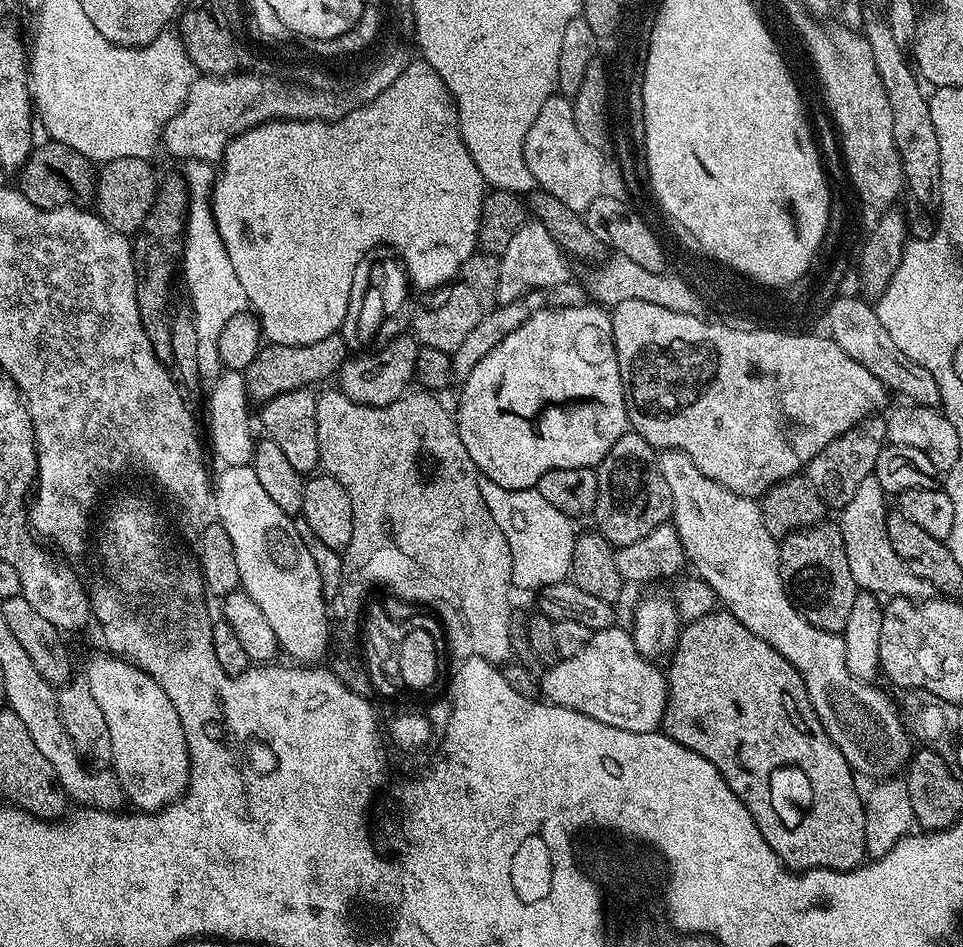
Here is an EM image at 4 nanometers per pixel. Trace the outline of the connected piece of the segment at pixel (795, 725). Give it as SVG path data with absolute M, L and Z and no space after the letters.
M727 610L687 621L680 629L668 662L664 735L714 765L732 793L750 810L758 830L762 830L764 843L774 850L776 859L793 870L832 868L846 872L861 867L866 856L862 792L856 789L857 777L842 750L834 746L818 714L814 714L798 670L770 642L762 642L758 634L750 634Z

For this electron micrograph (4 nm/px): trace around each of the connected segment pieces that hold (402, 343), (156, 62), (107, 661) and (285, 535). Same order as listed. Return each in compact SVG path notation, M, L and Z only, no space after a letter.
M407 335L396 336L388 344L375 350L349 355L338 373L339 391L344 392L346 398L366 406L386 406L402 399L409 391L408 383L413 383L421 350L421 345L411 335Z
M41 3L38 10L40 17L36 20L36 45L30 48L30 87L32 89L32 99L34 101L35 111L38 113L38 120L44 123L44 128L49 133L51 139L58 141L59 144L70 146L70 150L78 150L78 154L82 154L86 159L93 162L107 162L109 160L117 160L118 158L142 158L146 161L153 159L152 155L156 152L156 144L161 143L162 133L166 122L170 122L170 118L174 118L174 114L178 114L178 110L182 110L182 106L186 102L186 98L190 94L190 86L197 78L197 70L194 62L190 58L190 54L186 54L184 44L181 42L179 35L173 34L166 30L158 38L154 38L152 44L142 44L138 48L125 46L120 42L113 42L102 38L102 34L94 28L94 22L90 22L90 18L86 18L85 12L72 12L72 10L54 10L52 4Z
M104 650L89 658L86 683L94 702L98 702L98 710L102 710L102 718L106 718L112 747L110 768L116 774L116 781L120 783L127 803L142 812L158 812L167 804L179 800L188 788L188 743L182 722L178 722L178 710L174 710L174 702L166 698L166 690L162 690L150 674Z
M251 464L246 466L230 466L229 468L221 467L220 474L214 478L214 503L216 506L215 519L226 530L226 534L230 534L230 542L234 542L234 559L238 561L238 574L240 575L240 588L245 594L252 599L258 606L258 610L262 610L262 614L266 618L266 622L270 622L270 630L274 630L274 638L278 638L280 643L280 652L283 655L293 656L293 661L299 662L304 666L312 666L329 655L328 648L328 620L330 621L330 604L322 594L322 584L318 578L317 567L314 566L314 558L310 558L310 550L306 550L306 546L302 542L302 538L298 538L298 530L296 529L296 521L285 509L278 506L278 502L274 502L274 498L270 498L270 494L266 494L266 489L262 487L262 482L258 482L258 474Z

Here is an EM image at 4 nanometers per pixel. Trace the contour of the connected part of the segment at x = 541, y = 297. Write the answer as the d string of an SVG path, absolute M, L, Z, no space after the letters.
M569 282L535 288L522 294L514 302L506 302L493 308L490 314L486 314L486 318L482 318L482 322L478 322L478 326L474 326L474 330L470 330L466 342L462 342L462 346L458 346L458 350L451 353L453 377L460 382L467 380L470 370L474 370L474 366L478 366L478 362L482 362L482 358L486 358L486 354L494 350L494 346L498 346L511 331L517 330L518 326L522 326L536 311L543 308L577 308L579 304L585 303L585 300L586 289L583 283Z

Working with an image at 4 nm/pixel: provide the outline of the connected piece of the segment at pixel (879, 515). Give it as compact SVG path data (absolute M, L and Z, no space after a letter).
M875 475L862 478L858 490L854 490L854 498L839 509L838 523L842 542L846 550L846 562L850 562L850 574L854 574L857 589L871 592L880 598L904 596L907 600L927 600L934 590L922 578L912 577L910 570L894 554L894 546L890 546L890 538L886 534L886 522L890 511L889 505L884 505L886 494L877 482Z

